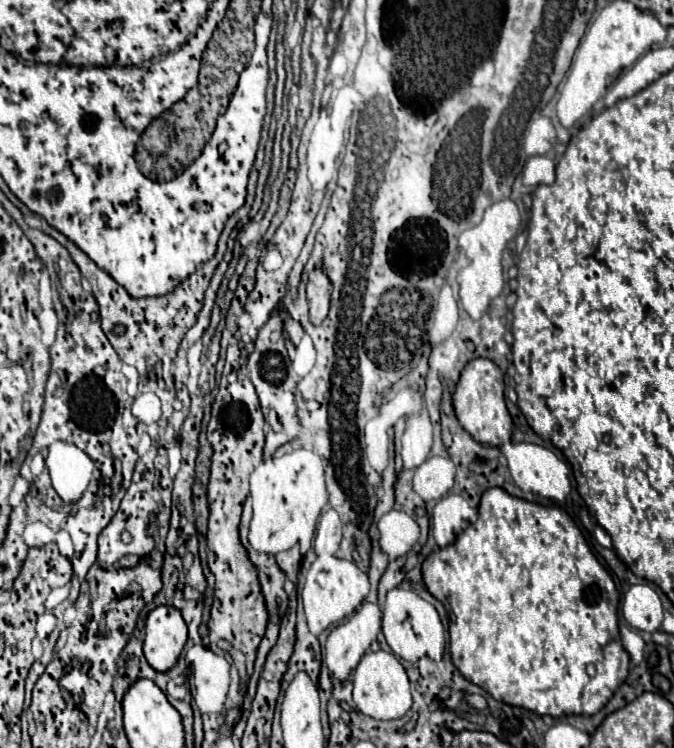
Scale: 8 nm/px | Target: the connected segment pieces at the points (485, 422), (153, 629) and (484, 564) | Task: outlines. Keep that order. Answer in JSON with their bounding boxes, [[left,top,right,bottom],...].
[[454,358,512,446],[144,606,188,670],[422,488,630,716]]

